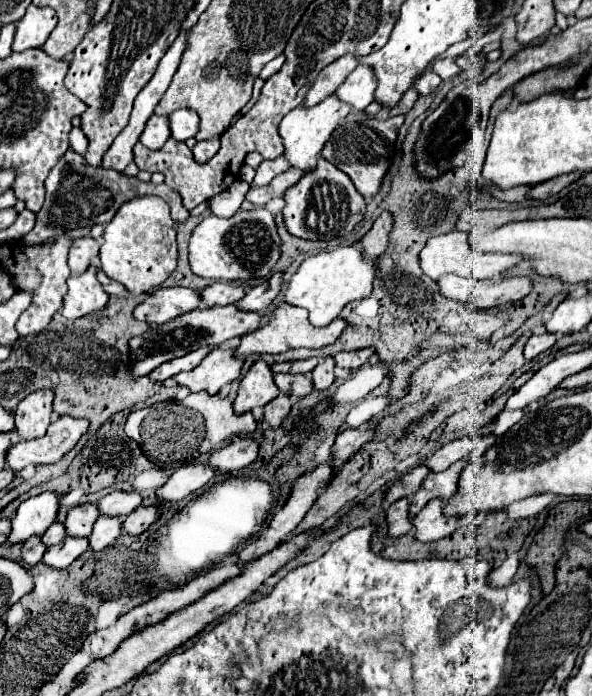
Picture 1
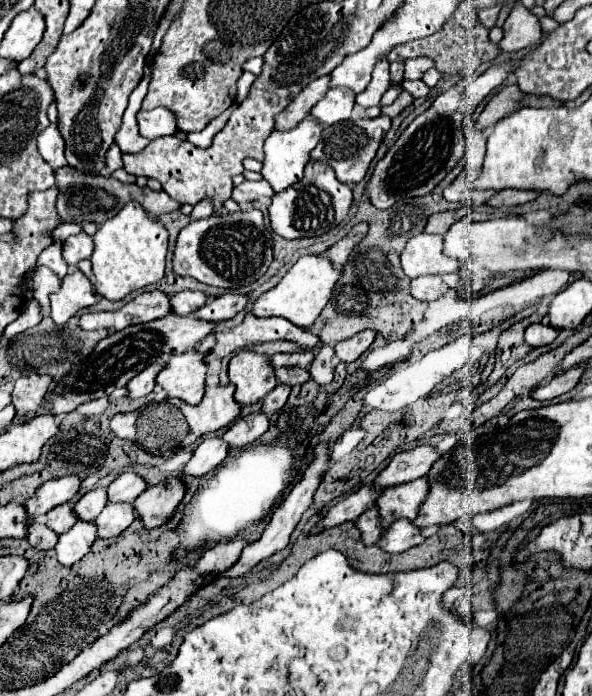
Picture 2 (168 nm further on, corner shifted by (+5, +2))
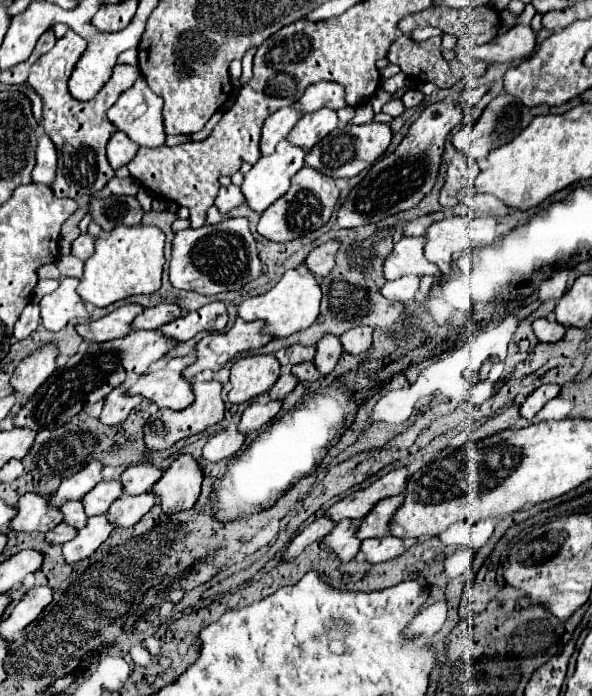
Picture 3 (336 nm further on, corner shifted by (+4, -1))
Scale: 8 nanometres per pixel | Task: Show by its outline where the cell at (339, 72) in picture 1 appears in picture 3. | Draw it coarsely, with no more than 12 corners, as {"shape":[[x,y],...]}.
{"shape":[[283,107],[269,115],[261,135],[261,155],[287,139],[303,111]]}

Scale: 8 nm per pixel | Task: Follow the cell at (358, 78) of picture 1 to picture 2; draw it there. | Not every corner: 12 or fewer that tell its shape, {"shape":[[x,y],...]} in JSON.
{"shape":[[332,88],[310,110],[322,126],[352,116],[356,94]]}

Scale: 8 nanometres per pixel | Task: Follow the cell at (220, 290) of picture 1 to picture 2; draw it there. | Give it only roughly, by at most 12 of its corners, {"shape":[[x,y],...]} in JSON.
{"shape":[[184,290],[170,298],[176,316],[204,306],[206,294]]}

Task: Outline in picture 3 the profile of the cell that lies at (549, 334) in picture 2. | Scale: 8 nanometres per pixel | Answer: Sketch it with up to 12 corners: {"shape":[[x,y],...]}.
{"shape":[[535,319],[533,331],[541,343],[557,343],[565,327]]}

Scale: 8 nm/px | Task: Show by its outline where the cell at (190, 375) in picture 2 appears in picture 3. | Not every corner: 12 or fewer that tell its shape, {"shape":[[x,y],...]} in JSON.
{"shape":[[193,355],[171,359],[141,375],[129,395],[159,407],[185,409],[195,401],[183,371]]}

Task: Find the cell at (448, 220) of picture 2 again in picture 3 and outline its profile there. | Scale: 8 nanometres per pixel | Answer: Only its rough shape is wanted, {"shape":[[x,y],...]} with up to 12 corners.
{"shape":[[419,217],[407,223],[405,235],[425,235],[433,219]]}

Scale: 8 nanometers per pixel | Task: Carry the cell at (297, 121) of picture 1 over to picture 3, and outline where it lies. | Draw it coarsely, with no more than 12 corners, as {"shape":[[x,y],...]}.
{"shape":[[283,139],[245,173],[247,205],[261,213],[303,167],[303,147]]}

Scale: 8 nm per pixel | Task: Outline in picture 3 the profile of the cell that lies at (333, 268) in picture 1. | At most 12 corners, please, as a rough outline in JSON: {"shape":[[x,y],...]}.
{"shape":[[305,265],[239,305],[245,321],[289,337],[319,315],[321,285]]}

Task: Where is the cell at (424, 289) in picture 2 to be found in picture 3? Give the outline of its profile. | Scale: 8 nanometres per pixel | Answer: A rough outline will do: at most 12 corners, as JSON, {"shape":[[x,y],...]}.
{"shape":[[419,277],[387,281],[381,293],[391,301],[413,301]]}

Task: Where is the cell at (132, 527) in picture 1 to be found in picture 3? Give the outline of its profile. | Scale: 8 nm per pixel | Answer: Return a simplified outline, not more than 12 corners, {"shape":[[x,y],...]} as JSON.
{"shape":[[181,455],[153,485],[163,513],[195,505],[203,473]]}

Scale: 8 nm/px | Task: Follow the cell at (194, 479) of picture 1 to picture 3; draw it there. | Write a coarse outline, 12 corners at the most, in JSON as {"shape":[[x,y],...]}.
{"shape":[[237,431],[215,433],[203,459],[217,463],[233,457],[245,441]]}

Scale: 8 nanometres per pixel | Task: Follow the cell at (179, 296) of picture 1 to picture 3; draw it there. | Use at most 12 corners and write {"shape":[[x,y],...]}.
{"shape":[[143,305],[115,309],[103,319],[77,323],[85,341],[117,339],[131,331]]}

